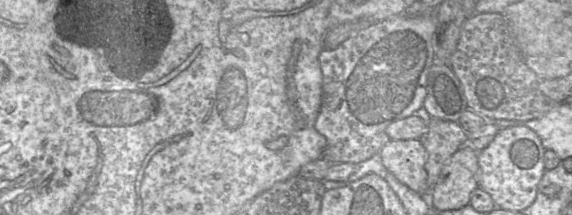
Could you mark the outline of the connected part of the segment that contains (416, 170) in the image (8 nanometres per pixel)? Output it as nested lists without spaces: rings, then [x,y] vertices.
[[[419,139],[389,140],[379,155],[388,173],[412,191],[428,198],[427,152]]]

